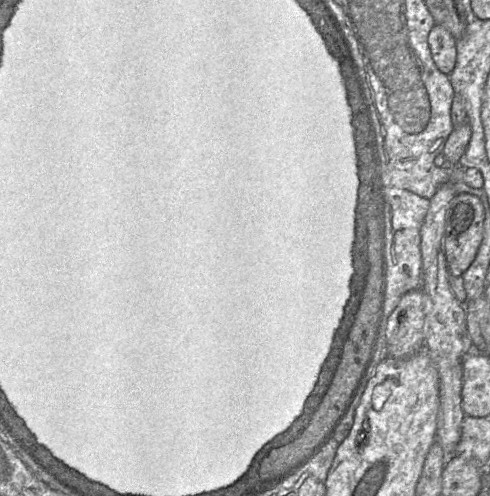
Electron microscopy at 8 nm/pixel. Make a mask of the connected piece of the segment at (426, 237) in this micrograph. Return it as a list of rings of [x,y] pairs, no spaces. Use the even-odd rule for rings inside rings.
[[[451,183],[443,184],[432,198],[420,230],[422,258],[421,289],[428,297],[425,322],[424,349],[429,354],[439,374],[440,408],[437,418],[436,441],[442,447],[447,459],[455,455],[461,438],[461,425],[465,417],[462,408],[463,358],[472,352],[472,339],[468,333],[464,305],[454,296],[448,282],[448,267],[444,255],[443,240],[446,226],[446,212],[451,200],[457,195]]]

